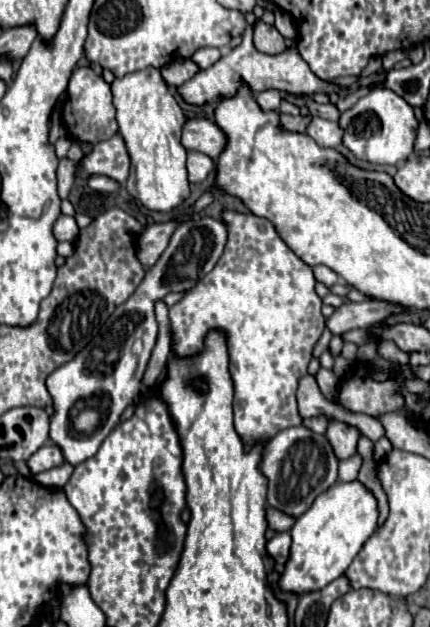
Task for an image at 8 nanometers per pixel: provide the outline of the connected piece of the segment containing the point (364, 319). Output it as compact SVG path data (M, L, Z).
M365 300L365 302L353 302L353 304L343 304L335 310L331 318L327 318L327 328L333 334L345 334L347 330L353 328L365 328L377 322L383 322L391 314L399 314L401 310L411 310L401 304L393 304L387 300Z

